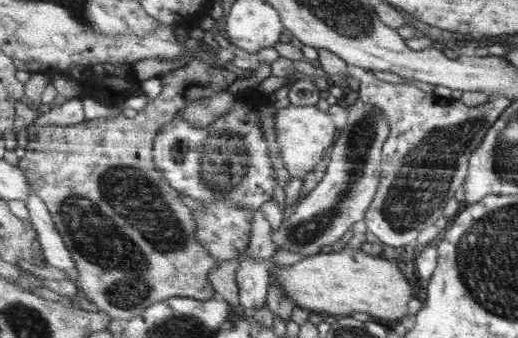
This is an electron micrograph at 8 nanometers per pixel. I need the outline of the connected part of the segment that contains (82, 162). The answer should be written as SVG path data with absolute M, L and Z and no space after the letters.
M191 59L186 64L178 64L178 68L161 76L163 82L163 92L161 95L150 100L143 110L137 111L133 119L119 113L115 117L85 119L83 123L77 125L69 125L69 127L61 127L59 125L51 125L51 127L43 127L35 133L28 133L28 143L25 146L25 156L19 160L17 167L27 177L27 184L34 195L37 195L48 207L55 228L60 232L64 245L68 248L73 259L74 267L77 268L79 274L78 279L81 283L81 289L85 291L86 297L94 303L94 306L111 315L111 319L121 322L130 318L138 317L147 307L153 306L154 303L165 301L169 298L191 296L193 299L208 300L213 295L214 285L210 283L210 273L217 267L217 261L214 257L202 247L197 239L197 232L194 231L194 217L191 209L183 204L179 197L179 193L175 188L171 188L167 184L167 179L163 179L163 173L158 171L156 161L154 159L154 142L157 139L157 133L163 126L167 125L171 119L175 119L181 115L187 105L194 101L211 97L223 89L228 88L232 83L237 81L238 77L235 73L226 69L215 69L205 65L203 61Z

